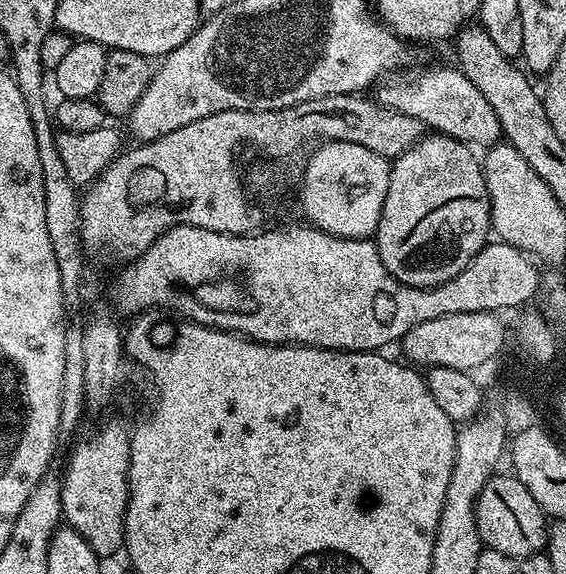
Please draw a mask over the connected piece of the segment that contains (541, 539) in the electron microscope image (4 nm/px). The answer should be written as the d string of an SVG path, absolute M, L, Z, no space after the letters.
M497 474L490 477L478 494L476 520L478 534L488 548L507 556L534 556L545 551L549 521L538 502L534 502L534 494L530 494L530 490L522 486L515 474Z

